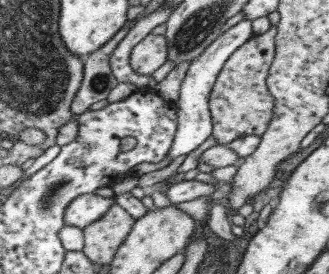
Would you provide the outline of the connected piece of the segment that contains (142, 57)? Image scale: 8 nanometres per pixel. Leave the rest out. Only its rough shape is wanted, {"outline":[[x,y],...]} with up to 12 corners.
{"outline":[[147,35],[130,52],[137,75],[151,75],[165,62],[163,35]]}

